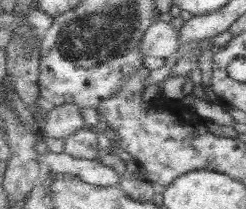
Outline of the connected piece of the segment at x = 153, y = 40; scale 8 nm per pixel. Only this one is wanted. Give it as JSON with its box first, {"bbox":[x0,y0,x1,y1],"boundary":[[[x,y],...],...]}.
{"bbox":[142,20,182,59],"boundary":[[[159,20],[150,25],[142,37],[142,54],[165,59],[172,56],[180,44],[182,40],[179,30],[174,30],[168,22]]]}

